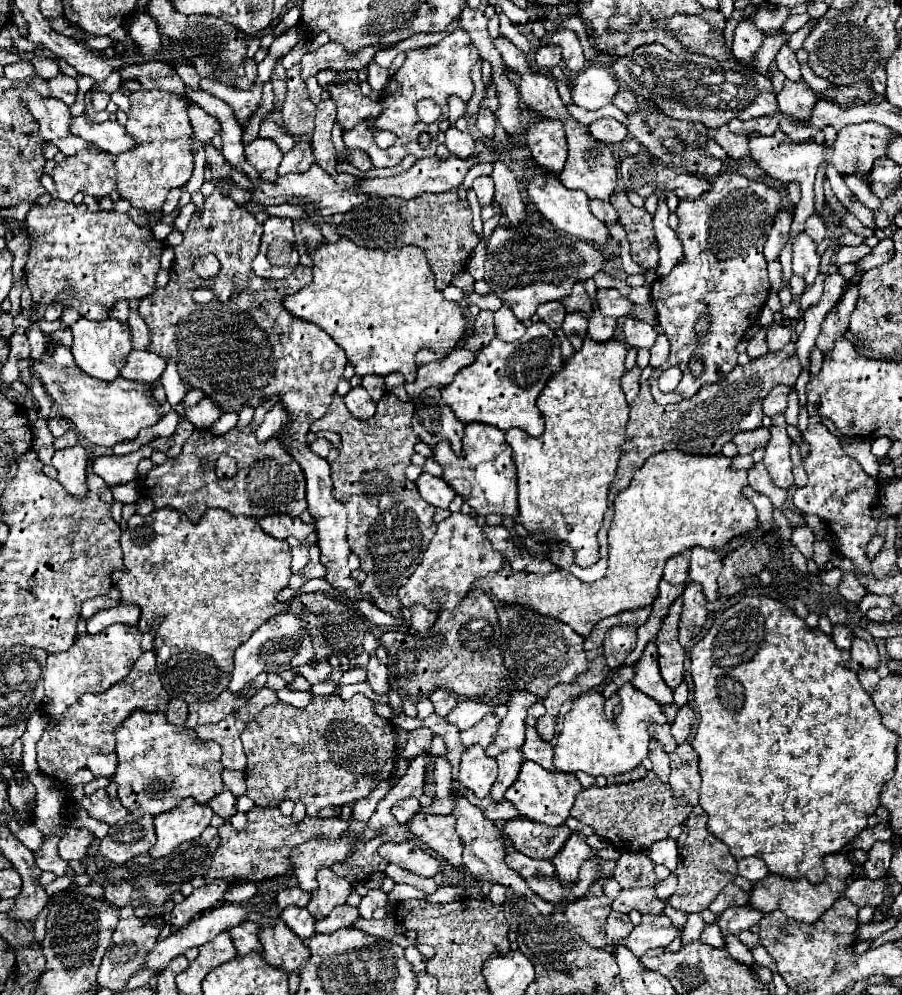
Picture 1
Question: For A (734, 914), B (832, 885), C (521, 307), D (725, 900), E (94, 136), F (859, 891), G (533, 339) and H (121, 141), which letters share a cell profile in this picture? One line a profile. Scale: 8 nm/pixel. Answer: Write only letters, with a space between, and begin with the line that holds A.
A
B
C
D
E H
F
G

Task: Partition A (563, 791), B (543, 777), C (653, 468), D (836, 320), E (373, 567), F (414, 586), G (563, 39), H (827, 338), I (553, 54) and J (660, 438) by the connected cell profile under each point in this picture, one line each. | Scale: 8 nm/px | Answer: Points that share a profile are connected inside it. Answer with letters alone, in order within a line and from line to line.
A B
C
D H
E
F
G
I
J

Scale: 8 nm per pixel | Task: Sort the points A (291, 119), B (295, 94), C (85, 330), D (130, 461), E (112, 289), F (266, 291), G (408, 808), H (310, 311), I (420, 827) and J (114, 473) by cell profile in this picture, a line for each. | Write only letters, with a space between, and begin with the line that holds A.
A B
C
D J
E
F
G
H
I

